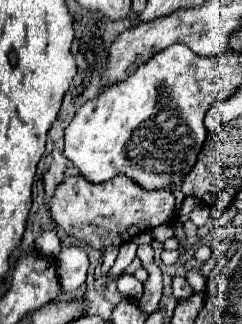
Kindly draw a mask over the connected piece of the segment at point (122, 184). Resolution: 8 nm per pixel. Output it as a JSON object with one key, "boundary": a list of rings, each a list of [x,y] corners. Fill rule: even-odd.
{"boundary":[[[71,176],[57,186],[49,202],[49,212],[67,236],[103,250],[107,246],[119,248],[129,238],[159,224],[171,224],[175,220],[175,198],[169,190],[143,190],[127,176],[115,176],[103,184],[93,184],[83,176]]]}

